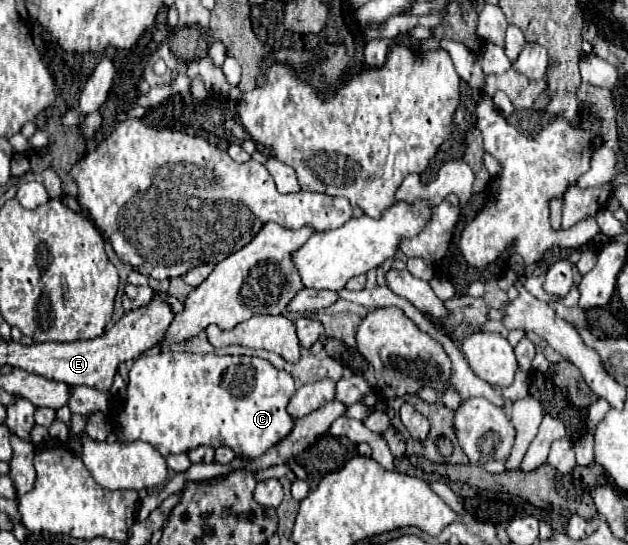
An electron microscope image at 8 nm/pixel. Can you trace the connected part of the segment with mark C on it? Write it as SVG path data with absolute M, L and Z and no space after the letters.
M157 351L141 355L127 383L127 397L117 403L119 409L117 429L123 441L141 439L151 443L163 457L171 453L187 453L199 445L209 445L213 449L225 445L235 451L237 457L259 457L269 451L275 443L283 441L293 427L293 419L287 413L287 403L297 391L293 377L287 371L275 369L267 359L261 357L219 357L219 355L199 355L199 353L173 353Z

